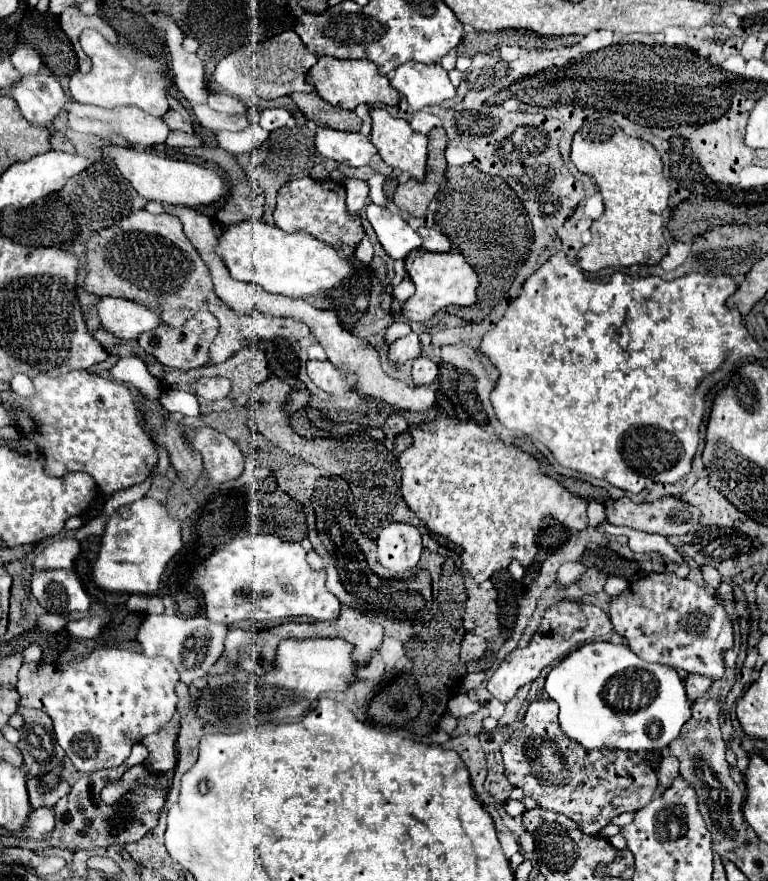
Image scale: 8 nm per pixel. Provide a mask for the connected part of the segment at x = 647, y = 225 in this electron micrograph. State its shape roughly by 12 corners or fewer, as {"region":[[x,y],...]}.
{"region":[[610,118],[586,122],[572,162],[604,214],[584,272],[658,264],[670,186],[658,150]]}

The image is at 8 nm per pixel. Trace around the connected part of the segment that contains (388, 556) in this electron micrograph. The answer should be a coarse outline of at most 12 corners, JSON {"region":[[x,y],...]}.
{"region":[[406,522],[378,534],[378,560],[394,574],[418,564],[422,534]]}

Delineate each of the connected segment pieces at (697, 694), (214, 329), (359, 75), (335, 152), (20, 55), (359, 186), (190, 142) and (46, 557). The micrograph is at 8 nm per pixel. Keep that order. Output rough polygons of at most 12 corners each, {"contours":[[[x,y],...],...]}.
{"contours":[[[688,674],[686,692],[690,704],[702,698],[712,680],[698,674]],[[198,312],[180,328],[138,338],[164,366],[206,366],[218,320]],[[328,56],[308,72],[332,106],[396,106],[398,92],[370,60]],[[318,128],[316,150],[354,168],[378,154],[368,136]],[[25,44],[10,58],[20,74],[43,65],[40,53]],[[348,182],[346,208],[350,216],[368,204],[368,184]],[[172,132],[168,146],[202,146],[196,134]],[[76,538],[48,544],[34,560],[36,570],[72,568],[80,554]]]}

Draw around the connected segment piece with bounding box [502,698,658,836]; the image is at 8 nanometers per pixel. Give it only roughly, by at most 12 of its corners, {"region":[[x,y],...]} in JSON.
{"region":[[558,704],[528,706],[506,778],[592,836],[650,802],[652,766],[582,750]]}

